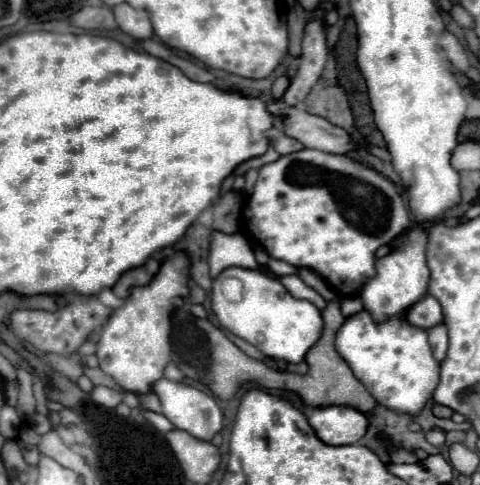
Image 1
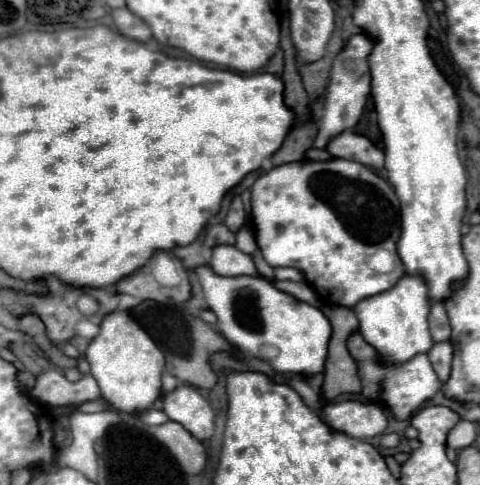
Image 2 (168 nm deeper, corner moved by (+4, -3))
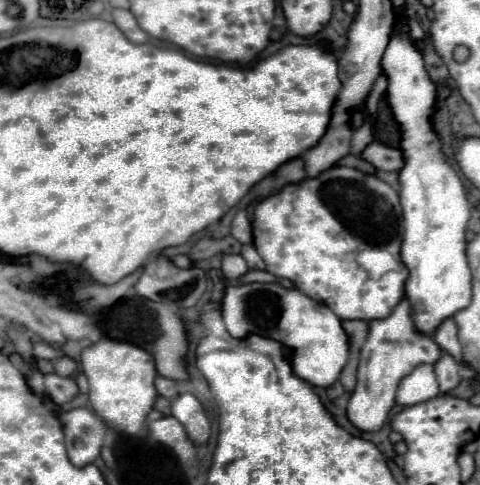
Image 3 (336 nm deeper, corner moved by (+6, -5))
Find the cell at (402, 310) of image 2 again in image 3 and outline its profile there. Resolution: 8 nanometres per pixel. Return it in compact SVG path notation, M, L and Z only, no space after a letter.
M407 296L383 320L369 322L369 334L361 348L361 362L357 368L359 382L347 404L347 418L359 432L379 432L387 422L389 410L395 404L395 390L403 376L419 364L435 364L441 356L439 346L429 334L421 334L411 318Z

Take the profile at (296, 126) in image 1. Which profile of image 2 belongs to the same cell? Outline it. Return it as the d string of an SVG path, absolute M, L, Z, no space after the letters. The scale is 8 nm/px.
M343 132L341 136L337 136L335 140L329 142L327 152L333 154L335 158L347 158L347 160L355 160L361 162L369 168L383 168L383 150L379 150L369 138L355 134L355 132Z

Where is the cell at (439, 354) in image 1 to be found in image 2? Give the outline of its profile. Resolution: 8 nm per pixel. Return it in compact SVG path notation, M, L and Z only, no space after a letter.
M437 342L431 352L427 352L437 376L441 382L447 382L451 374L451 360L453 360L453 344L451 342Z

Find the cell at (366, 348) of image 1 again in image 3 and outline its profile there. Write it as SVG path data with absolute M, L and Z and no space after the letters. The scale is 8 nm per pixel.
M421 364L399 382L397 404L413 406L413 404L421 404L429 398L435 398L437 394L439 394L439 384L437 384L433 366Z

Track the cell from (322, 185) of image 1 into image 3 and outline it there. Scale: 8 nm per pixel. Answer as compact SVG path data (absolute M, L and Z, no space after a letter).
M333 166L317 178L287 184L277 194L259 200L253 220L253 244L267 264L267 272L293 280L303 294L325 302L341 320L369 322L387 318L393 306L405 296L405 278L409 276L400 258L401 232L397 230L401 214L397 204L399 194L383 180L355 168Z

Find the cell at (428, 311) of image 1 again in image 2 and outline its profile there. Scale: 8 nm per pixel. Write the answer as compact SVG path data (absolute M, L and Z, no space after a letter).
M433 302L433 304L431 304L429 328L431 328L431 336L433 336L435 342L447 342L447 340L451 340L449 318L447 318L445 306L443 306L441 302Z

